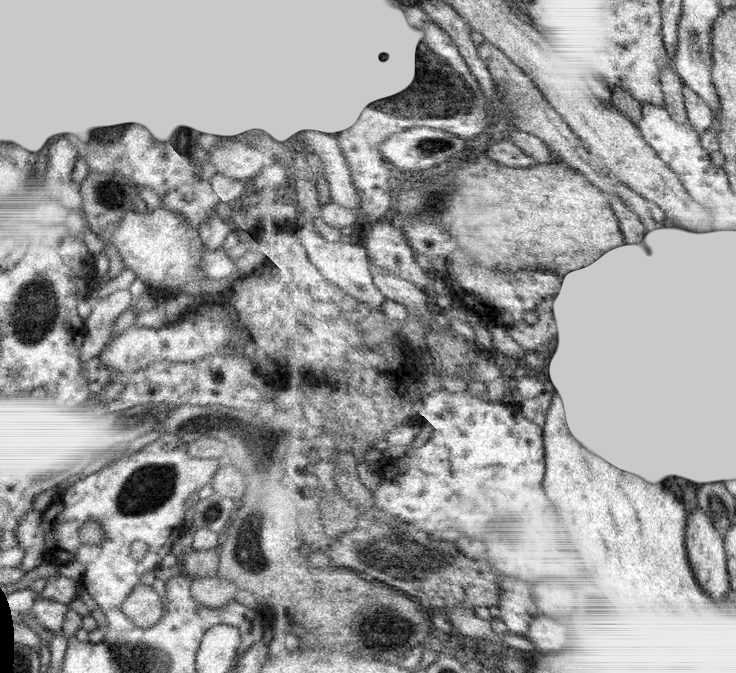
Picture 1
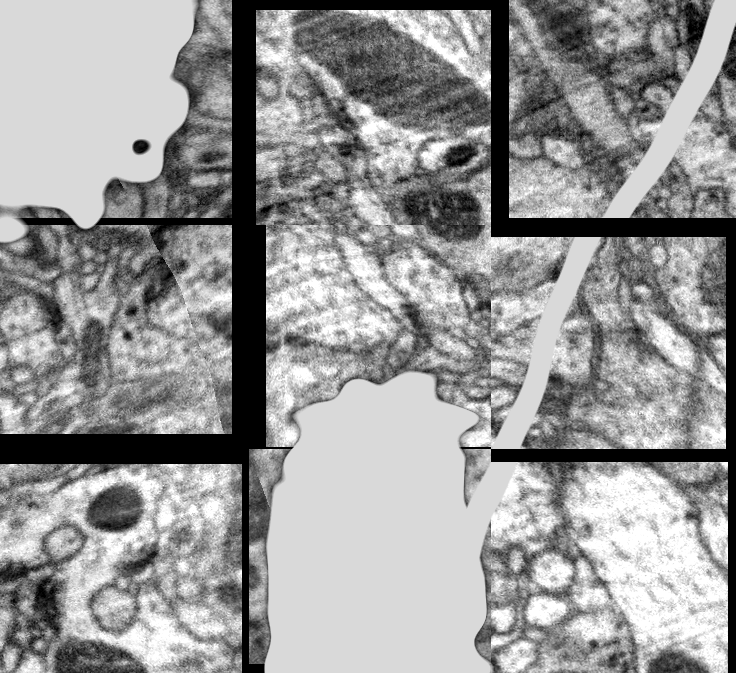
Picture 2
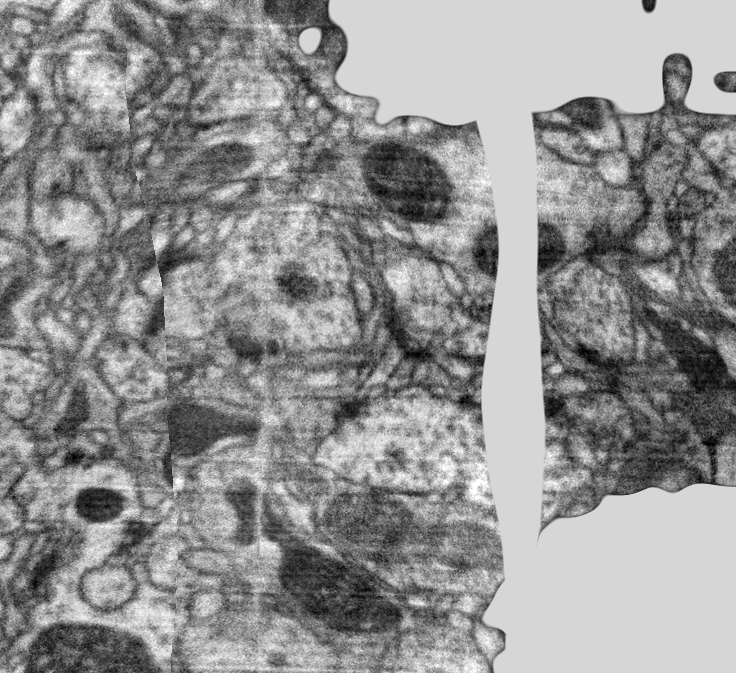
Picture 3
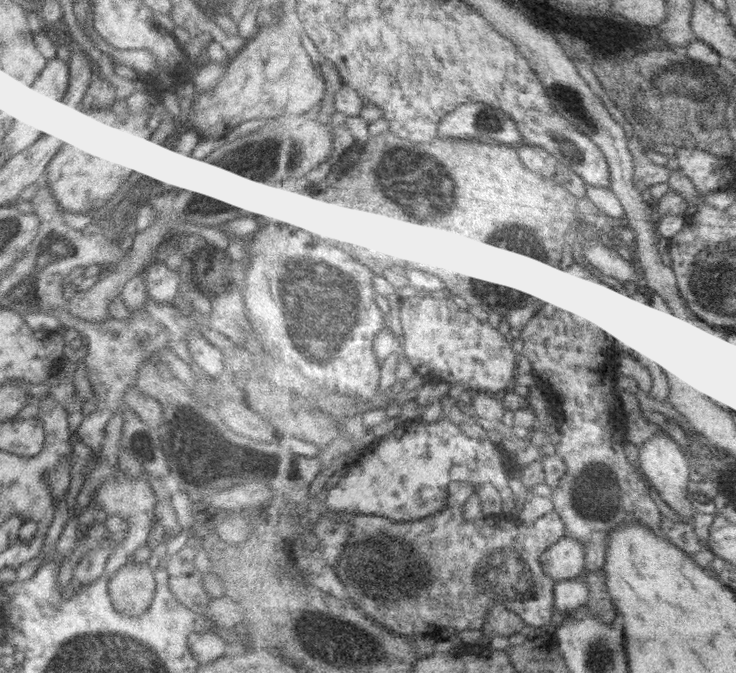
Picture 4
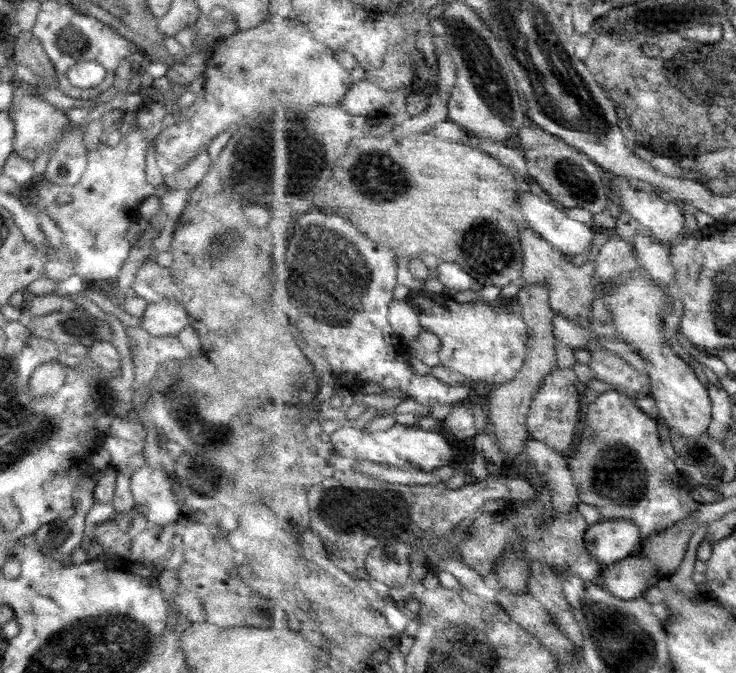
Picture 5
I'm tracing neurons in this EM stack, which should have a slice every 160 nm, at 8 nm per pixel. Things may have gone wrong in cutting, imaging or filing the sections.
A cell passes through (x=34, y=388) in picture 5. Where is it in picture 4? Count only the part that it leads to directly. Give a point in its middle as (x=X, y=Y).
(x=6, y=403)

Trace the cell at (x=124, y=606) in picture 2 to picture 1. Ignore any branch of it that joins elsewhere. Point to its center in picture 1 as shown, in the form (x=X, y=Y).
(x=142, y=606)

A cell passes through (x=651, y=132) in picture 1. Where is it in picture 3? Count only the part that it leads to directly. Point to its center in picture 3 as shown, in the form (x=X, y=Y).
(x=734, y=146)

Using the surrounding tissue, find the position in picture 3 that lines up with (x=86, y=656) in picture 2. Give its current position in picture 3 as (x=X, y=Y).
(x=74, y=646)

